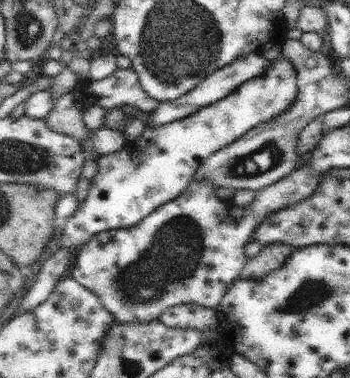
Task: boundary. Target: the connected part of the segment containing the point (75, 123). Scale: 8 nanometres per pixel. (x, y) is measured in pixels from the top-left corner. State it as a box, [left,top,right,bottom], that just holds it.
[45,91,91,144]

